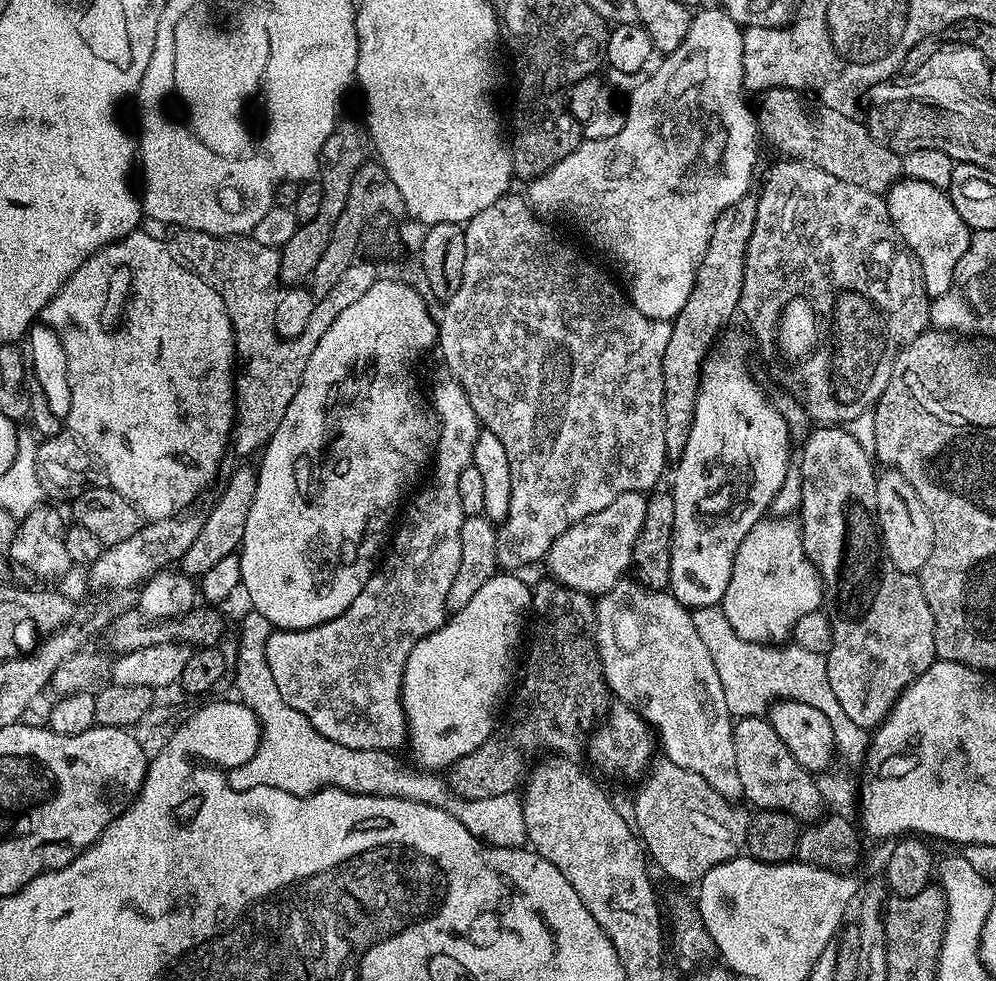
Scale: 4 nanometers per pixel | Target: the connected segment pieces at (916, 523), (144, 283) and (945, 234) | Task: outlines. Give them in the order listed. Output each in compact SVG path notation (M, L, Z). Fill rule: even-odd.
M895 470L881 471L876 478L877 484L877 518L876 522L880 525L880 538L883 541L883 548L886 555L889 556L890 562L898 571L919 573L922 566L926 566L926 558L930 558L930 550L934 550L934 526L930 522L930 514L926 506L922 506L922 498L910 486L910 482L902 473Z
M145 230L131 232L98 251L89 260L84 260L78 270L61 286L58 294L42 313L43 323L55 330L64 344L68 359L68 381L70 382L70 414L66 418L67 431L71 432L93 457L104 467L107 487L113 488L122 498L130 501L140 511L145 521L165 520L183 513L196 500L196 495L220 472L224 460L224 447L230 444L230 437L236 419L236 385L234 364L237 359L236 339L232 333L232 323L224 309L220 295L203 278L190 268L184 267L172 254L163 239L155 240Z
M907 178L897 180L888 189L886 199L890 218L896 227L896 234L900 237L904 247L910 250L917 263L920 277L924 279L926 294L930 298L946 294L946 290L950 290L952 285L954 270L958 266L962 254L966 254L968 243L972 241L972 232L966 226L966 222L962 222L962 218L958 218L958 210L954 210L954 202L948 197L945 189L930 186L930 182L918 182Z

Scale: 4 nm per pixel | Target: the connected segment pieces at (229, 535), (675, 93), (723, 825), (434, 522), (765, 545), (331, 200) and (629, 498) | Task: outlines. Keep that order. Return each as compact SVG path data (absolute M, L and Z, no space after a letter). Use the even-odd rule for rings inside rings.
M255 467L233 470L228 485L221 490L220 497L216 500L216 505L206 512L202 530L198 530L198 538L194 538L190 550L186 550L184 557L178 561L184 575L200 578L216 562L239 549L242 534L246 530L246 514L250 514L250 502L254 502L257 473Z
M719 6L704 8L697 11L690 22L690 30L686 30L686 38L678 50L665 55L664 60L656 69L653 67L641 79L639 86L627 93L628 108L624 112L624 125L618 134L614 134L605 140L584 140L562 162L558 162L546 174L531 181L527 185L526 199L532 206L532 211L537 217L549 218L557 216L560 220L569 220L578 231L584 232L584 236L604 256L609 256L618 267L624 271L623 287L626 295L632 301L632 305L646 318L651 320L675 320L676 315L686 306L686 298L690 298L690 290L696 285L696 271L700 265L700 259L706 254L712 227L723 212L733 208L743 196L749 195L752 184L752 171L756 168L756 140L758 141L757 117L753 109L748 109L744 101L746 89L744 87L744 67L742 66L742 42L744 34L739 24L726 14Z
M660 758L651 765L640 786L636 792L636 801L632 804L634 828L647 855L660 863L661 870L670 879L695 885L707 872L714 870L714 866L741 855L748 839L749 813L744 813L733 801L722 798L722 794L718 794L718 790L714 790L714 786L710 786L706 778L690 770L682 770L682 766L674 766L674 762Z
M447 379L438 381L432 388L432 400L430 396L430 408L438 421L436 450L430 464L432 477L428 484L419 485L420 493L416 497L413 495L407 501L408 509L406 504L399 521L400 529L398 524L387 549L388 557L387 552L383 557L384 565L373 571L366 586L362 586L362 594L358 594L358 598L354 598L338 618L293 632L273 630L266 642L266 662L282 698L286 698L294 710L306 714L318 734L342 746L391 753L400 750L396 748L405 747L408 720L404 717L400 695L406 658L410 658L410 650L414 650L422 638L434 634L434 630L442 627L450 615L450 582L454 582L454 574L458 574L458 566L462 562L462 522L465 518L458 498L458 474L471 465L474 442L482 431L482 425L460 381Z
M765 518L753 526L746 538L742 538L742 546L738 546L738 554L734 554L734 570L730 570L730 586L726 586L722 607L727 621L744 640L779 645L793 635L795 624L804 619L800 612L811 617L824 599L824 585L820 583L817 565L806 554L799 523L792 518Z
M341 123L326 138L320 151L320 166L318 169L318 183L322 190L322 202L318 205L318 214L310 222L297 227L294 238L286 242L286 246L279 249L280 254L280 279L284 286L300 286L311 277L314 266L318 266L318 258L326 254L326 242L334 234L334 226L338 218L342 218L342 210L346 210L346 198L350 194L350 182L354 182L354 174L366 163L364 156L366 136L352 124Z
M627 492L610 502L606 510L598 510L567 528L552 543L546 557L551 579L593 598L608 593L633 567L634 542L638 542L642 522L646 522L647 502L645 493Z

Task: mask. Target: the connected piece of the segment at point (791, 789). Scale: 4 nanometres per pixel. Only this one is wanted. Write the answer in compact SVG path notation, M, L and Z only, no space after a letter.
M752 716L737 719L732 729L734 754L738 758L738 778L742 778L744 800L757 809L778 810L793 816L797 822L815 822L825 815L825 797L816 785L817 777L797 762L778 738L771 719Z

